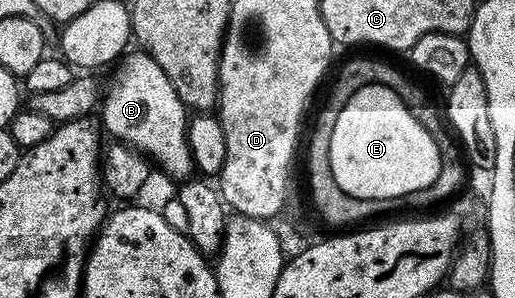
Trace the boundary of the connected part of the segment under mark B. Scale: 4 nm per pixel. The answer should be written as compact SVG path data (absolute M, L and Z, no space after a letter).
M136 52L130 57L122 56L119 64L112 70L113 82L106 93L104 90L103 100L99 105L100 124L103 129L105 124L104 132L109 132L114 142L137 150L146 158L152 159L155 165L157 160L158 167L167 176L188 178L195 166L189 150L186 107L179 99L175 87L171 87L171 79L167 79L163 67L159 67L159 63L155 63L155 59L148 53Z

